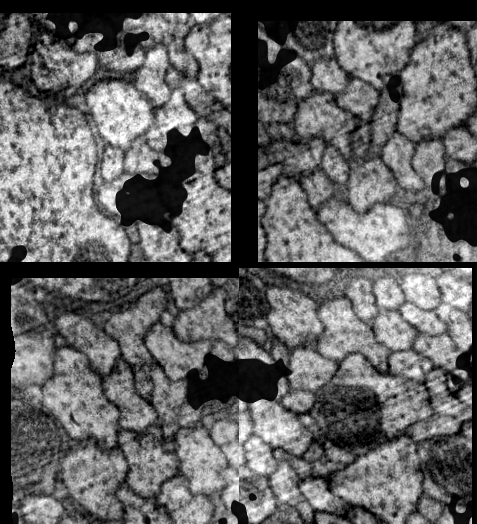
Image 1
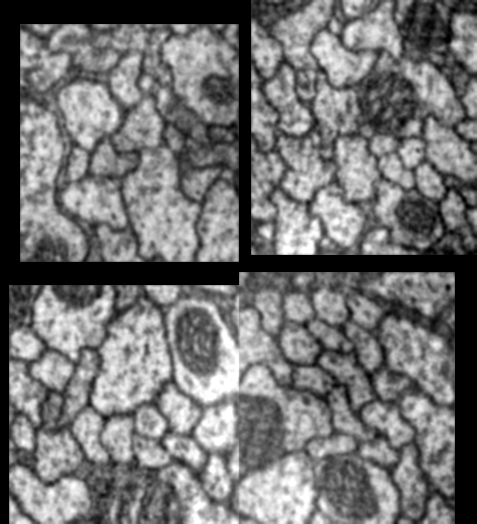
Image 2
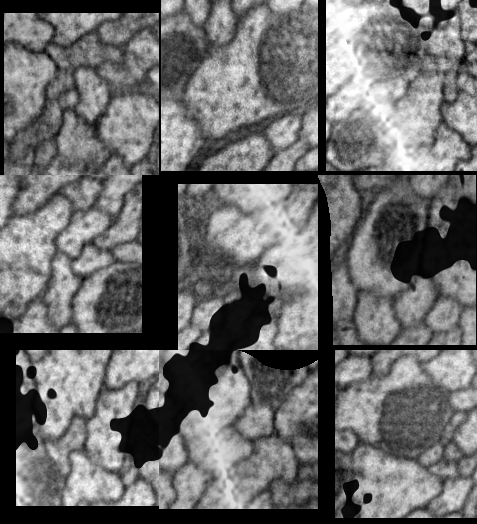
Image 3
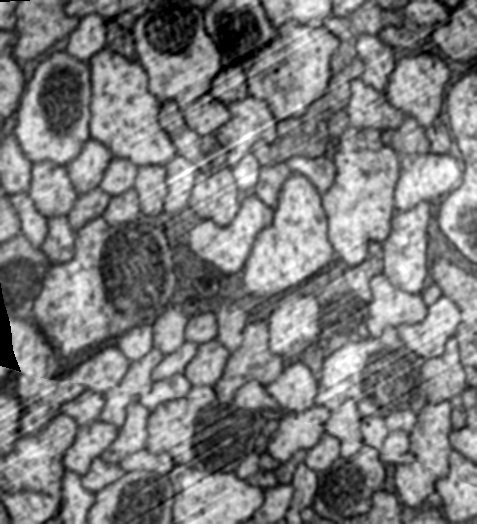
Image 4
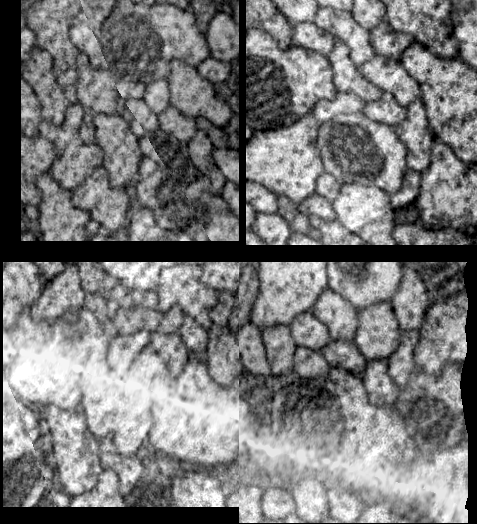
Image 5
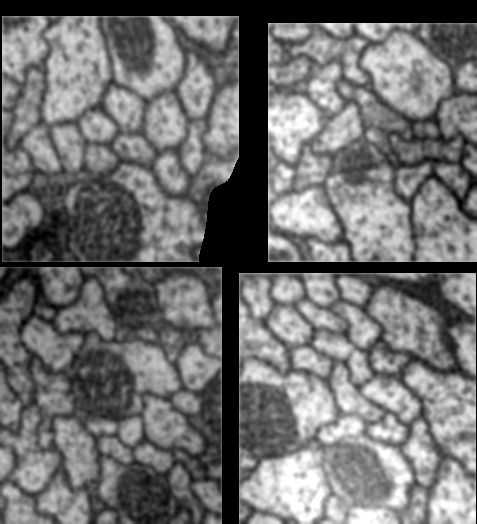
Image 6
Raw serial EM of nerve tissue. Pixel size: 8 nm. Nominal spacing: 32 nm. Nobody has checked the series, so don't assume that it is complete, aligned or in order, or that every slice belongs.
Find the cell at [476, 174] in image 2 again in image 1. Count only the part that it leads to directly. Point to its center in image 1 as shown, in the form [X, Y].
[271, 423]

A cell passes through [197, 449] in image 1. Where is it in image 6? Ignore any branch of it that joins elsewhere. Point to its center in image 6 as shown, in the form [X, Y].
[80, 462]

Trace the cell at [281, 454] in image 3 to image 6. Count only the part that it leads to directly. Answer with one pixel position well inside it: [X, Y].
[462, 114]

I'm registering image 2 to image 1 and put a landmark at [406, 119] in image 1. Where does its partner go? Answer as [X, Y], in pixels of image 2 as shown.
[99, 395]

